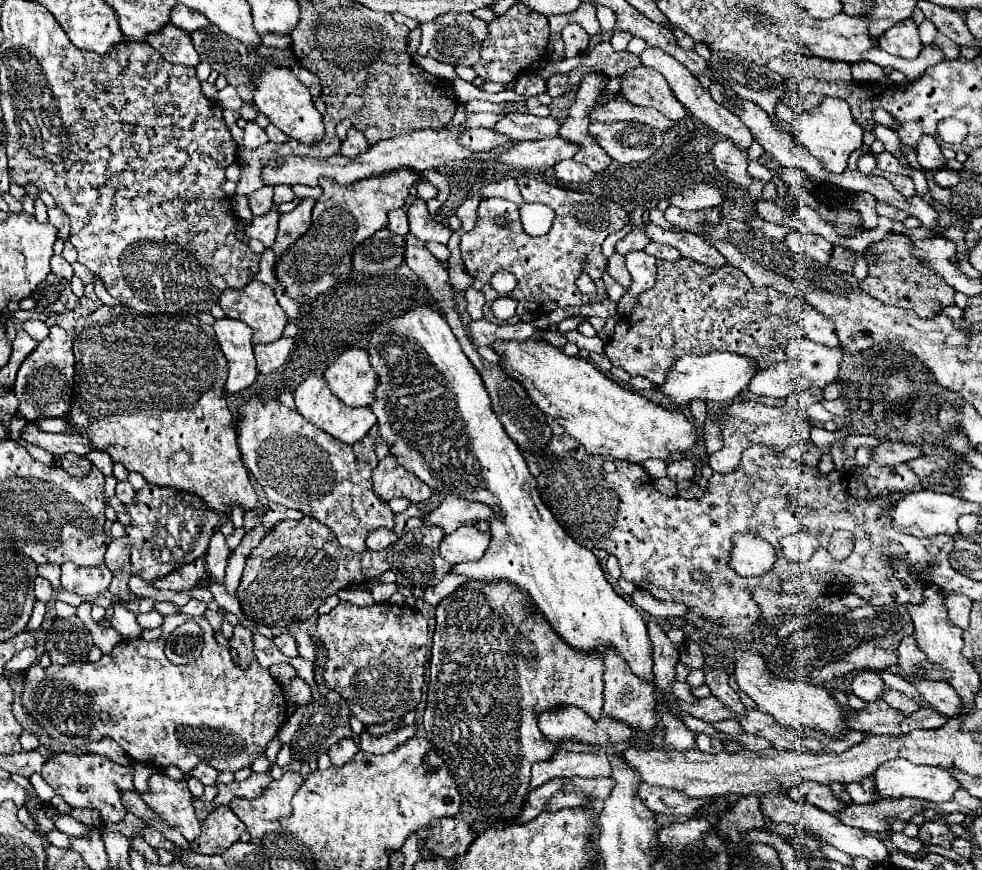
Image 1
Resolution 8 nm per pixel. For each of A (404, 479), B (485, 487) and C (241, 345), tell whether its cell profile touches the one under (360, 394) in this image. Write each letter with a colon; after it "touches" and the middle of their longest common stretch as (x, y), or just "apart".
A: apart
B: touches (374, 373)
C: apart

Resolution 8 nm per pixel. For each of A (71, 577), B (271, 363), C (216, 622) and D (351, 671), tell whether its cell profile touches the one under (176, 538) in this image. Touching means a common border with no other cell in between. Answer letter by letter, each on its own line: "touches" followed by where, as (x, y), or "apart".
A: touches (111, 577)
B: apart
C: apart
D: apart

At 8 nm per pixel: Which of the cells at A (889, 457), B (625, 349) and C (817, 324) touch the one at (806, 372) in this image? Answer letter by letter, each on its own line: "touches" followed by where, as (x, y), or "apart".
A: apart
B: touches (785, 354)
C: touches (826, 346)

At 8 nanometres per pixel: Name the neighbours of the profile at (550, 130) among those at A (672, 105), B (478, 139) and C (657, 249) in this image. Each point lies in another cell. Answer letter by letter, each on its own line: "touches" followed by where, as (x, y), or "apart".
A: apart
B: touches (500, 133)
C: apart

